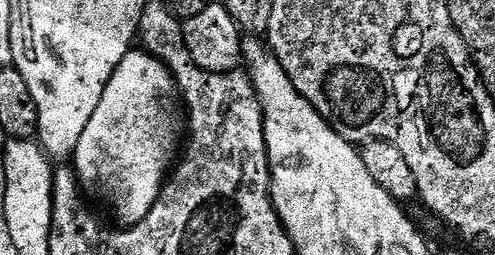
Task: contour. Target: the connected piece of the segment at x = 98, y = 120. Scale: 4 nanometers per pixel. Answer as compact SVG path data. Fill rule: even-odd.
M132 48L112 72L104 96L100 96L100 104L76 144L72 169L81 189L103 198L122 221L119 223L129 228L143 222L158 203L183 142L184 110L175 77L161 59Z

